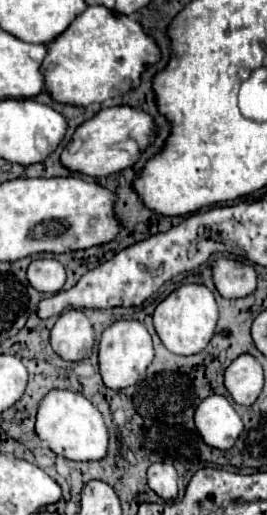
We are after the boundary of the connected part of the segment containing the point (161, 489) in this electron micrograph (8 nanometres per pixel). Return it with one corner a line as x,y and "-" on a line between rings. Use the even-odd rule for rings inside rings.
153,463
147,469
149,487
161,499
175,499
177,497
177,473
169,463

